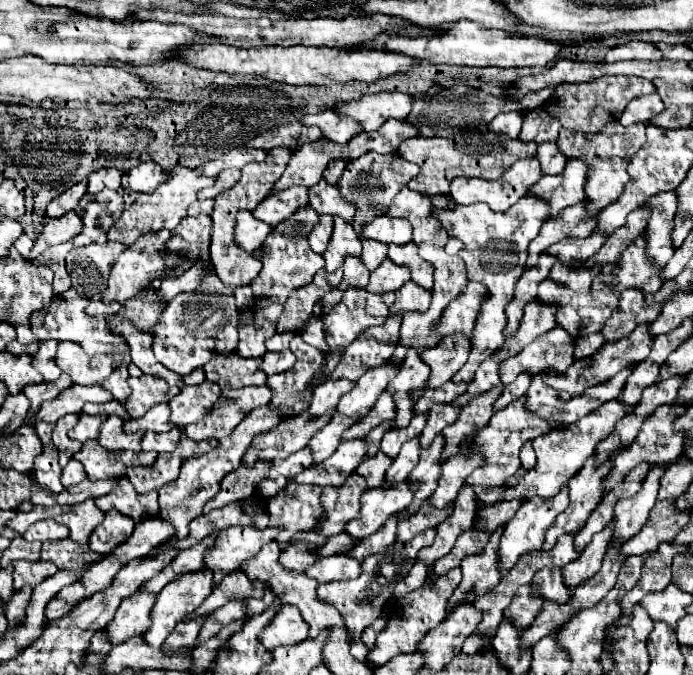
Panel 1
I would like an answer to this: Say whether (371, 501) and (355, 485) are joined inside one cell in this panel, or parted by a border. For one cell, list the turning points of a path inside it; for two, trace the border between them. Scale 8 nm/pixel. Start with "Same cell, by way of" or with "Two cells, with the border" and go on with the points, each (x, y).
Two cells, with the border (344, 532), (346, 523), (349, 523), (352, 519), (355, 519), (355, 516), (358, 515), (359, 508), (361, 507), (362, 495), (367, 490)

